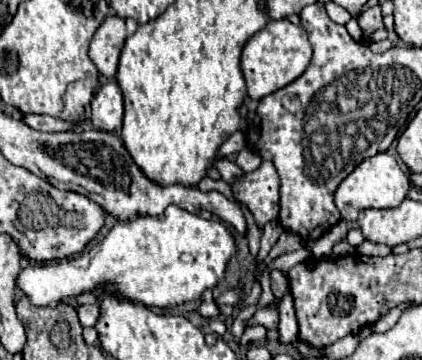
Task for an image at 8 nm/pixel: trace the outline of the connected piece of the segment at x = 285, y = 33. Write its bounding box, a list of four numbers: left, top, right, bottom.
[241,19,313,99]

